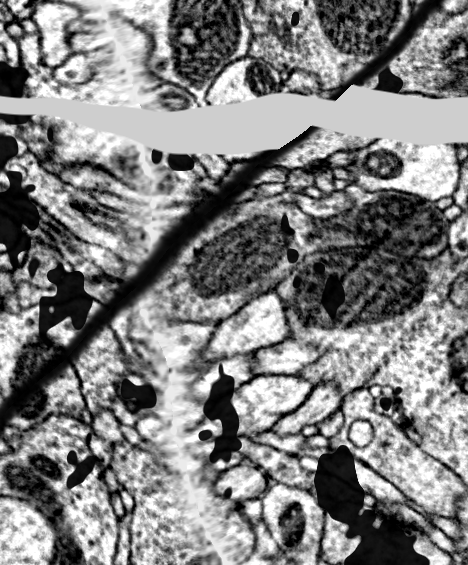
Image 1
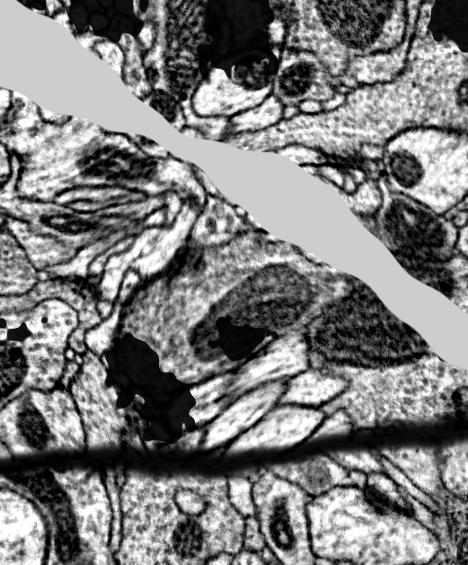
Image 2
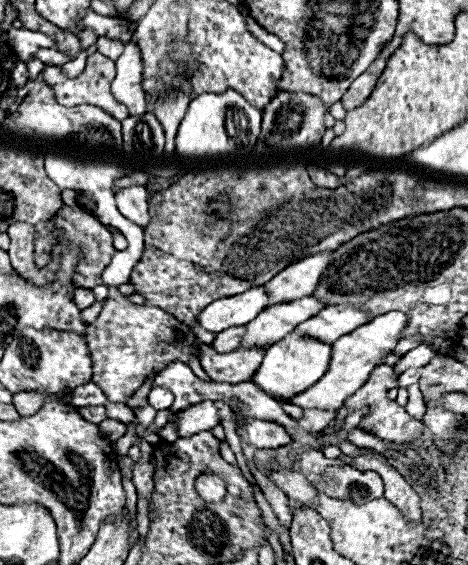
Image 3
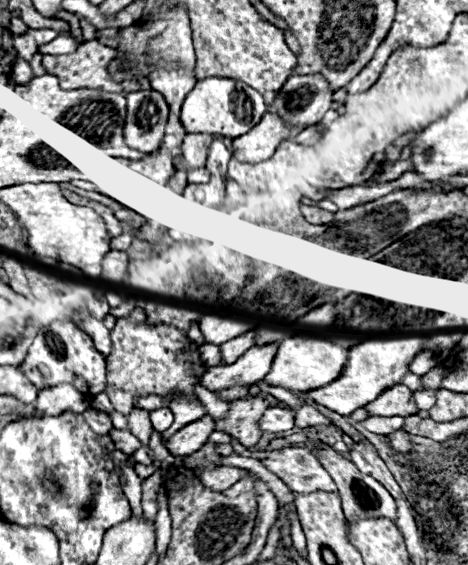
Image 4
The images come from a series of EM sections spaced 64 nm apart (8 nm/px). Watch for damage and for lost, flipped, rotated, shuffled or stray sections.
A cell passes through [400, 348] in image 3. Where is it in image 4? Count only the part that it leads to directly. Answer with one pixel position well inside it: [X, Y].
[426, 362]

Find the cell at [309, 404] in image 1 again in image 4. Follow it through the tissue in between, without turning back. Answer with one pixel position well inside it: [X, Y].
[369, 369]

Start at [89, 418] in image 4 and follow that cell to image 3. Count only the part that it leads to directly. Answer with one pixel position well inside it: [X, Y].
[95, 414]

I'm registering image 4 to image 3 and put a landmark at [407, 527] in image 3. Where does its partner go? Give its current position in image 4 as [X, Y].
[417, 556]

